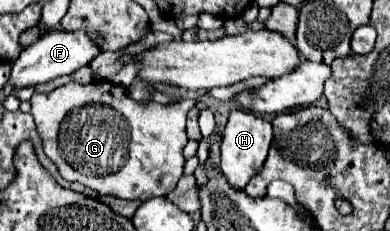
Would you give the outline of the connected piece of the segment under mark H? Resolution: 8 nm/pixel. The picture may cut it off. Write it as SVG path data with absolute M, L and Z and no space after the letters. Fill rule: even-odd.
M236 107L228 115L228 123L222 137L222 173L230 179L232 187L244 189L252 175L262 167L268 147L272 141L272 125L254 111L248 111L244 107Z

